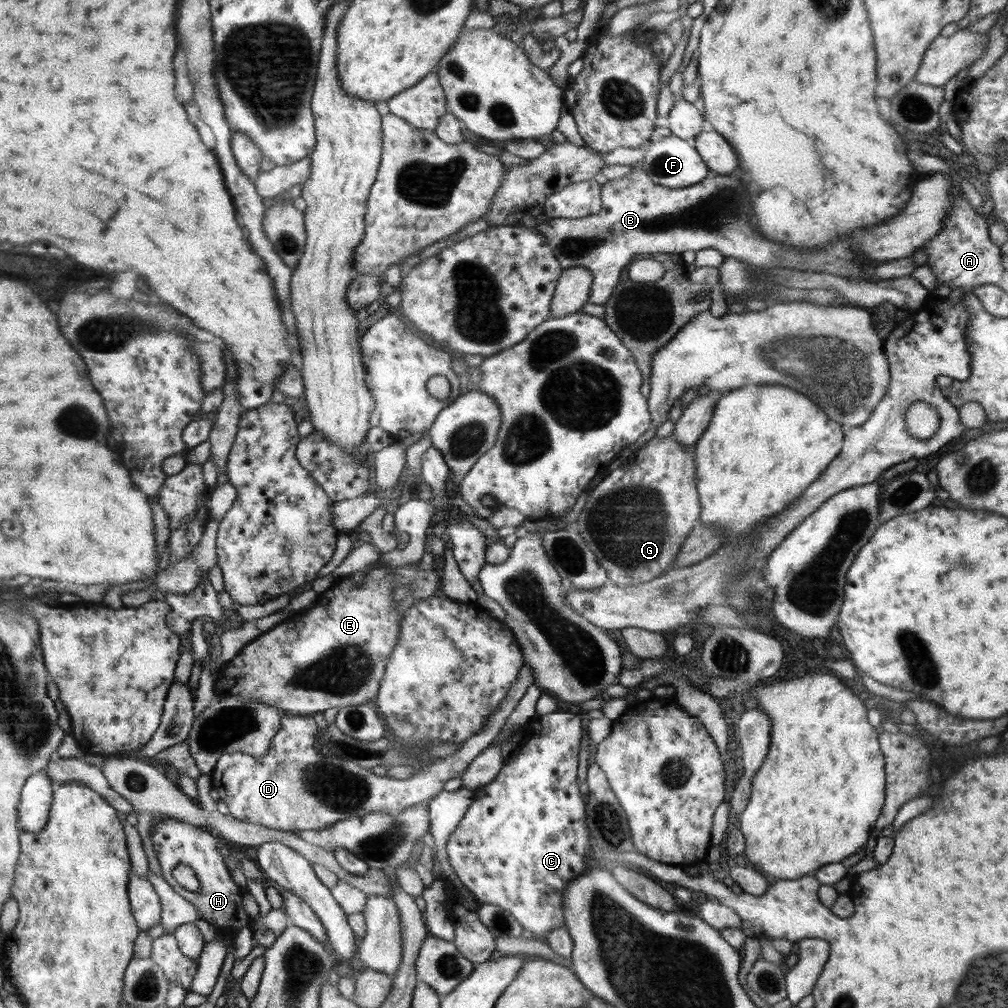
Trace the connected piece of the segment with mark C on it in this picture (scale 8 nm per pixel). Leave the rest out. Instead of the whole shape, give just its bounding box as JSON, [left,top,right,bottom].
[446,711,590,939]

